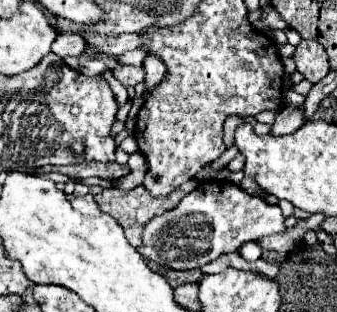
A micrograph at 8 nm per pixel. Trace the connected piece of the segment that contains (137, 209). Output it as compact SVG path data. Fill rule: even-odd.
M190 180L190 182L182 184L180 188L176 188L176 190L174 190L170 196L166 196L166 198L154 198L154 196L150 196L150 192L148 192L144 186L136 186L136 188L130 190L130 192L124 192L124 190L118 190L118 188L110 188L110 190L104 190L104 192L100 192L100 194L96 194L94 200L98 202L98 208L100 208L102 212L114 216L114 218L122 224L128 242L130 242L134 248L140 248L140 246L142 246L144 226L146 226L154 216L160 216L160 214L172 210L174 206L178 206L178 202L180 202L186 194L190 194L194 188L196 188L196 182Z

